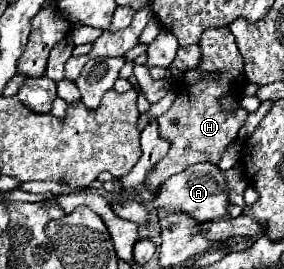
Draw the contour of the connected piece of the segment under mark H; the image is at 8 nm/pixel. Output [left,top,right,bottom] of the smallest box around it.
[145,26,249,194]

